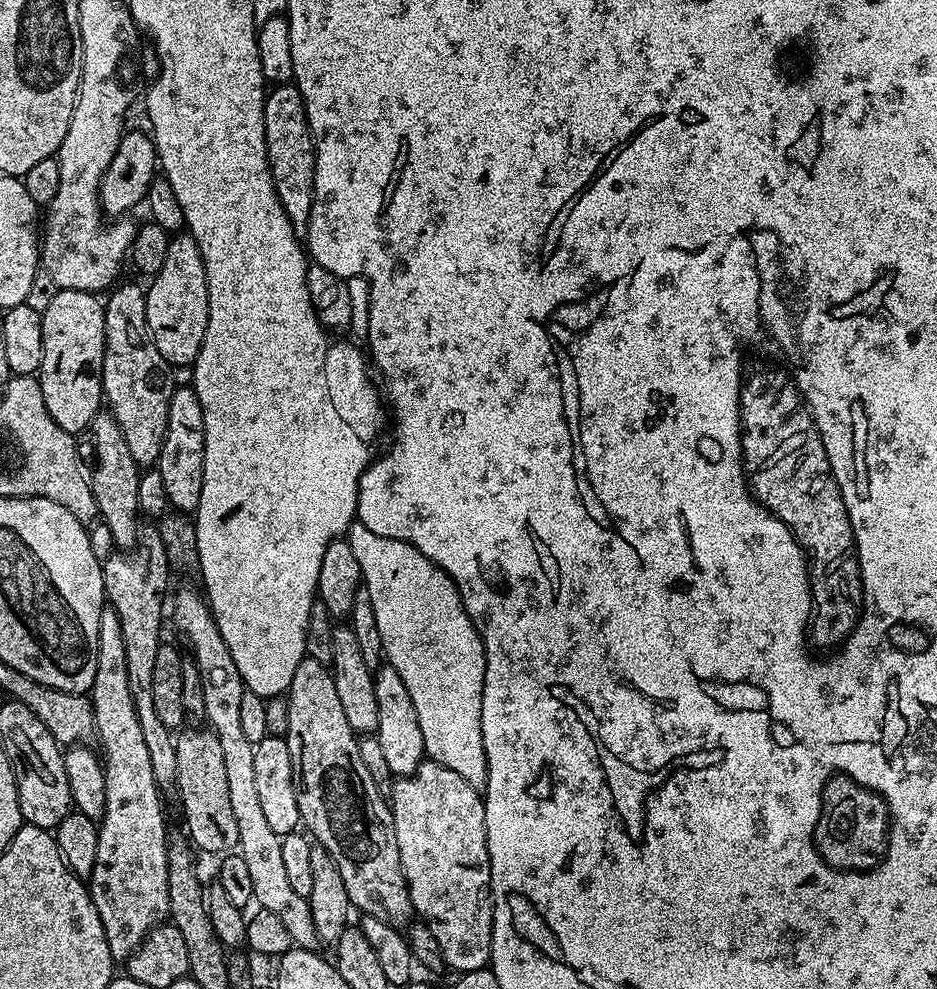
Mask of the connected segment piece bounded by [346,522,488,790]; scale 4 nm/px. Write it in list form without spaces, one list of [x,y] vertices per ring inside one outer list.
[[[359,522],[348,529],[346,539],[350,550],[354,550],[354,558],[358,558],[362,587],[370,592],[374,619],[381,634],[383,659],[398,670],[402,682],[406,682],[406,690],[410,690],[410,699],[414,701],[418,726],[422,726],[425,757],[446,766],[446,770],[454,770],[454,774],[466,778],[470,786],[484,789],[488,781],[486,746],[482,746],[482,686],[486,654],[482,638],[462,606],[455,582],[413,544],[398,538],[382,538],[382,534],[366,530],[366,526]]]

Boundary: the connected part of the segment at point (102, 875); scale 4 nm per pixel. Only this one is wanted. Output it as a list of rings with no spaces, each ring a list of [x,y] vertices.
[[[110,606],[102,610],[98,618],[98,666],[94,670],[94,682],[90,693],[92,701],[92,713],[94,714],[95,739],[100,739],[99,751],[102,753],[102,763],[104,766],[104,778],[106,780],[106,810],[104,817],[98,821],[100,833],[98,834],[98,858],[94,858],[94,870],[91,876],[87,877],[88,892],[92,896],[94,906],[98,910],[98,918],[102,918],[102,930],[106,930],[106,946],[110,946],[112,959],[116,962],[127,961],[132,955],[132,951],[137,948],[146,938],[146,934],[155,928],[168,916],[168,903],[170,902],[170,890],[168,889],[168,837],[170,828],[164,825],[164,808],[160,805],[162,790],[156,784],[154,769],[150,767],[150,750],[146,750],[146,741],[142,735],[142,726],[138,723],[138,710],[134,698],[130,694],[130,677],[126,670],[126,645],[122,638],[122,624],[118,622],[118,614]]]

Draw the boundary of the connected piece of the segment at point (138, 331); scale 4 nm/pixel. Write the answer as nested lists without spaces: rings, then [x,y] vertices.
[[[124,284],[111,289],[104,304],[104,394],[107,411],[118,422],[134,462],[141,466],[152,466],[160,459],[162,442],[166,438],[166,418],[170,414],[170,398],[174,387],[174,372],[166,358],[154,346],[146,322],[145,289],[136,284]]]

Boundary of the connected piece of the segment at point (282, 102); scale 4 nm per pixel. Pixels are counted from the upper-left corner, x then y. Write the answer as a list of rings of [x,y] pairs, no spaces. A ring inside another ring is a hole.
[[[295,83],[275,85],[264,97],[264,129],[266,130],[266,154],[272,171],[274,190],[286,218],[298,230],[308,227],[310,210],[314,206],[314,170],[316,147],[306,118],[306,106]]]

